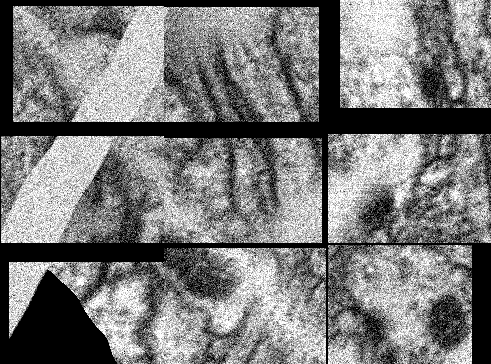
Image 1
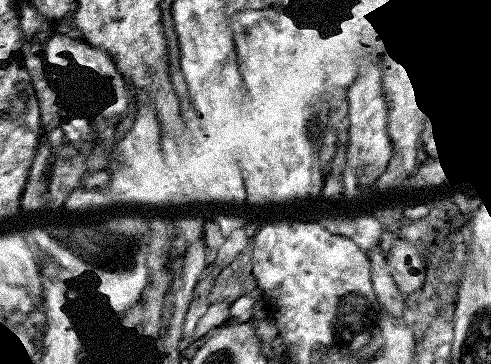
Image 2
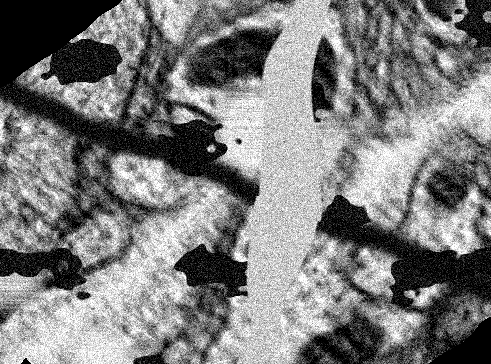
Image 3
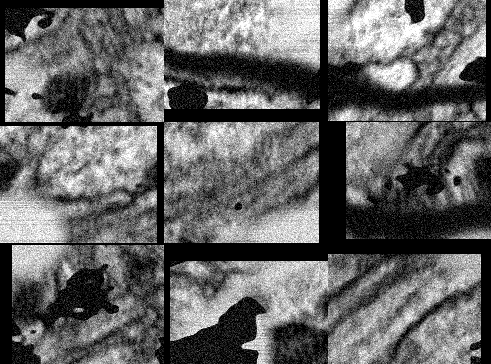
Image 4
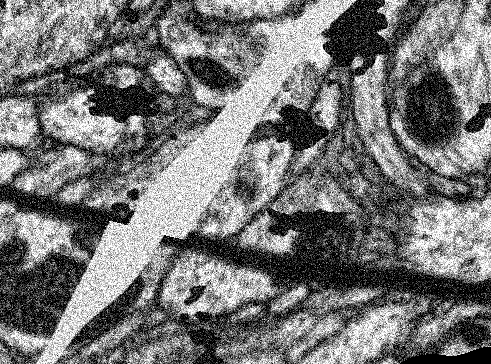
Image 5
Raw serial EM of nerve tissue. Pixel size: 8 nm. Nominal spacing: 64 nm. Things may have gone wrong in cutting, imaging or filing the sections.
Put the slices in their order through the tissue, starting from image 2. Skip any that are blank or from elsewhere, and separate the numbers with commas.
2, 3, 1, 4, 5

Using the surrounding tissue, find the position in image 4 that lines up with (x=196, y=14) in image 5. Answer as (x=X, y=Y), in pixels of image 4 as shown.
(x=488, y=162)

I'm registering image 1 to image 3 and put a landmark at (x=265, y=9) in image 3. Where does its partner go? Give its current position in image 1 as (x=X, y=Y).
(x=199, y=318)

